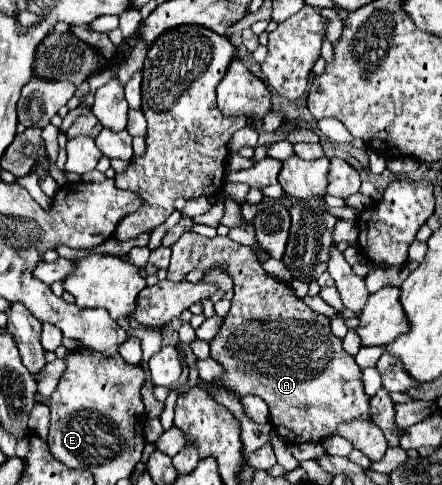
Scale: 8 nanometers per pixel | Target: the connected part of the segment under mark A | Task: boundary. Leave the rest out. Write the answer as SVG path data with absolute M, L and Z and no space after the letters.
M187 232L173 244L171 250L173 250L173 256L167 272L167 280L171 282L183 280L195 268L203 272L221 268L233 280L235 296L231 300L231 310L223 318L223 324L217 336L209 340L211 358L217 360L225 370L225 374L215 380L217 386L225 388L237 398L243 398L249 394L263 398L263 402L269 406L271 426L281 438L285 438L291 444L293 444L291 436L295 440L301 440L301 444L319 442L327 436L333 436L339 422L351 422L357 418L369 420L369 396L363 392L361 370L359 366L355 366L355 358L343 350L341 340L331 334L329 320L313 312L309 306L305 306L293 294L289 284L271 278L261 268L255 254L247 246L241 246L229 240L227 236L205 238L195 232Z

